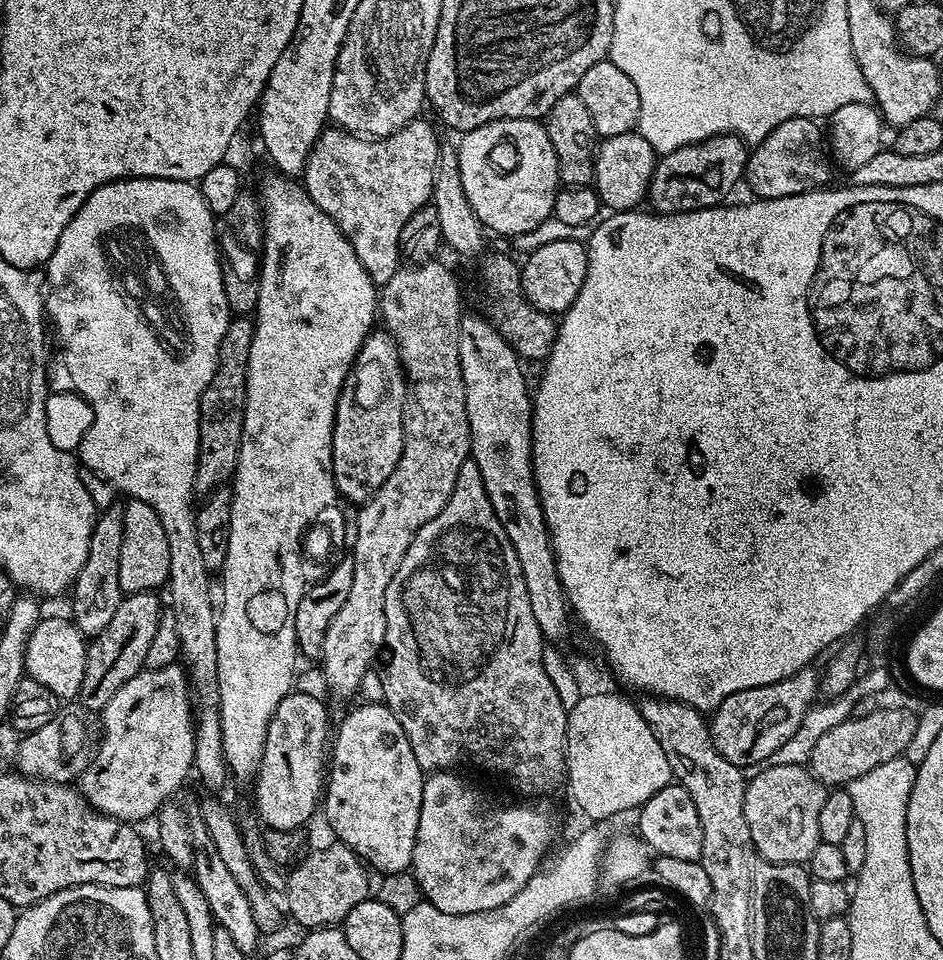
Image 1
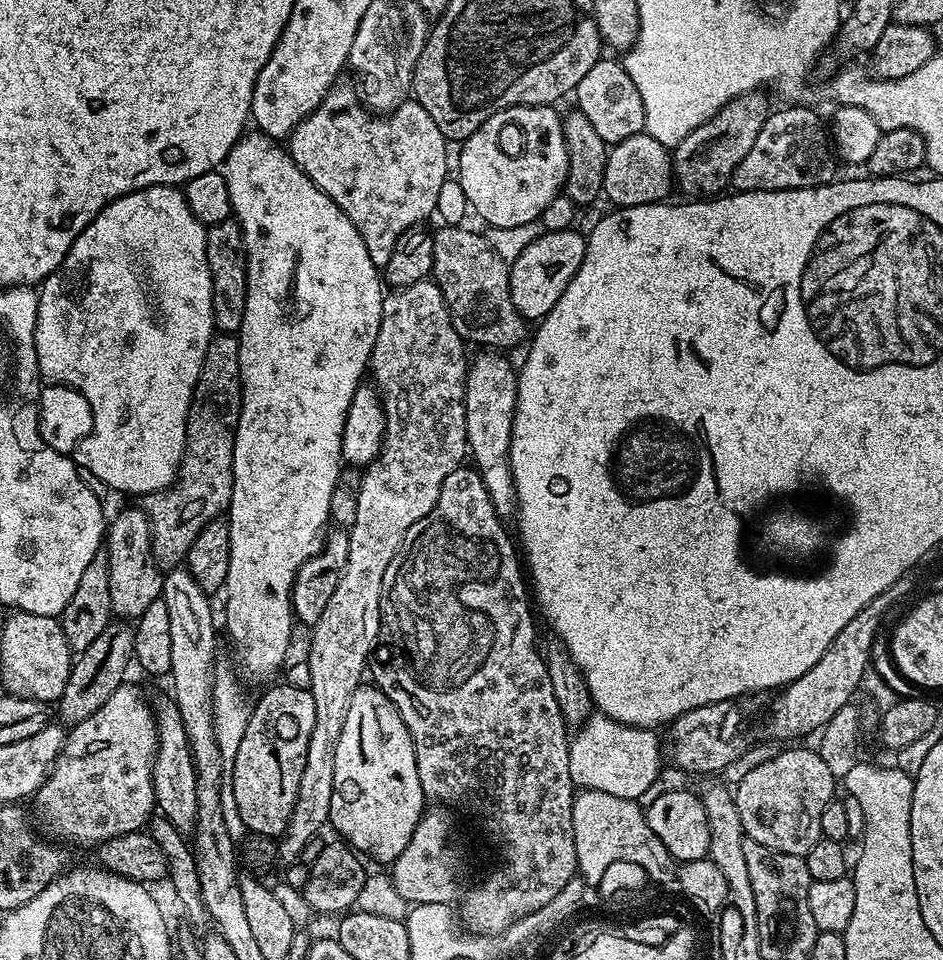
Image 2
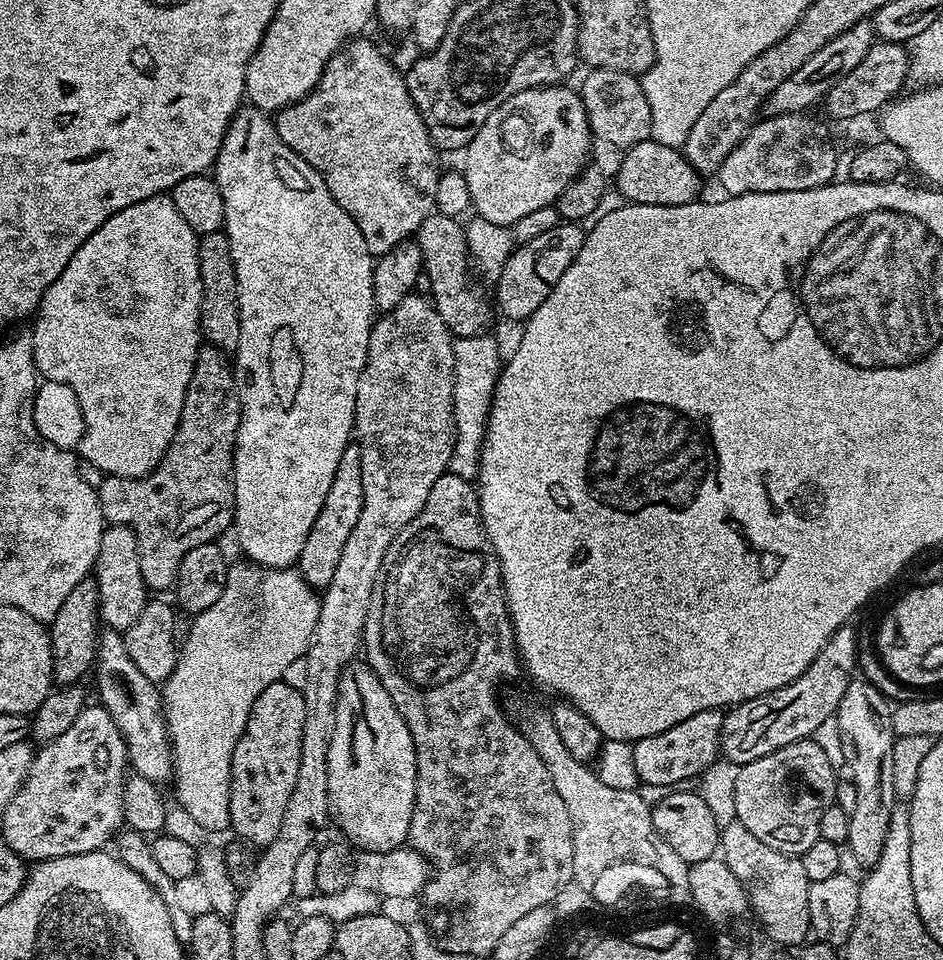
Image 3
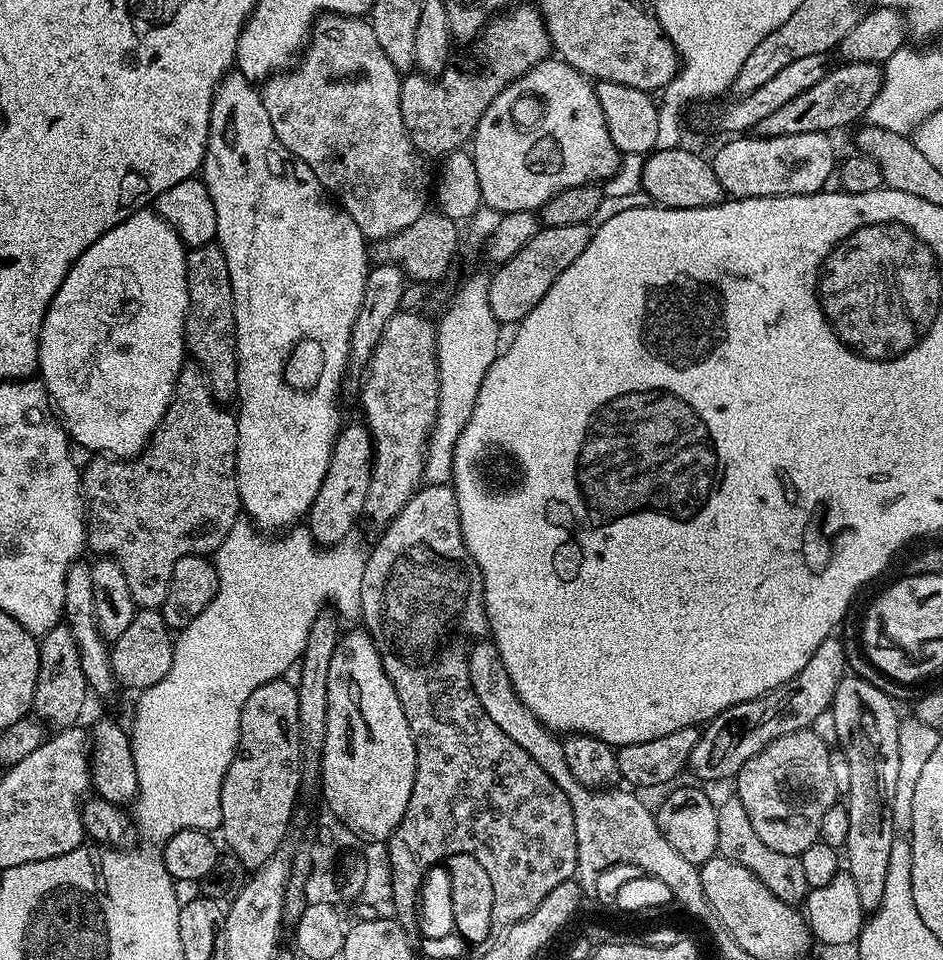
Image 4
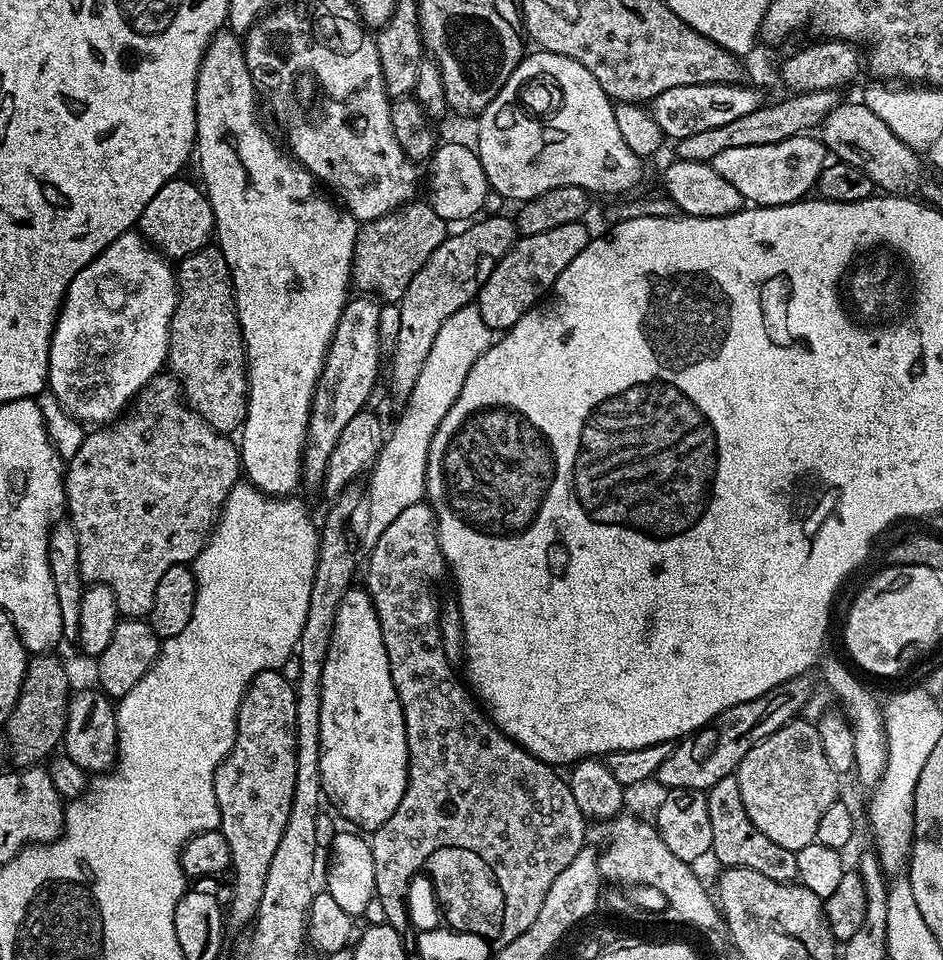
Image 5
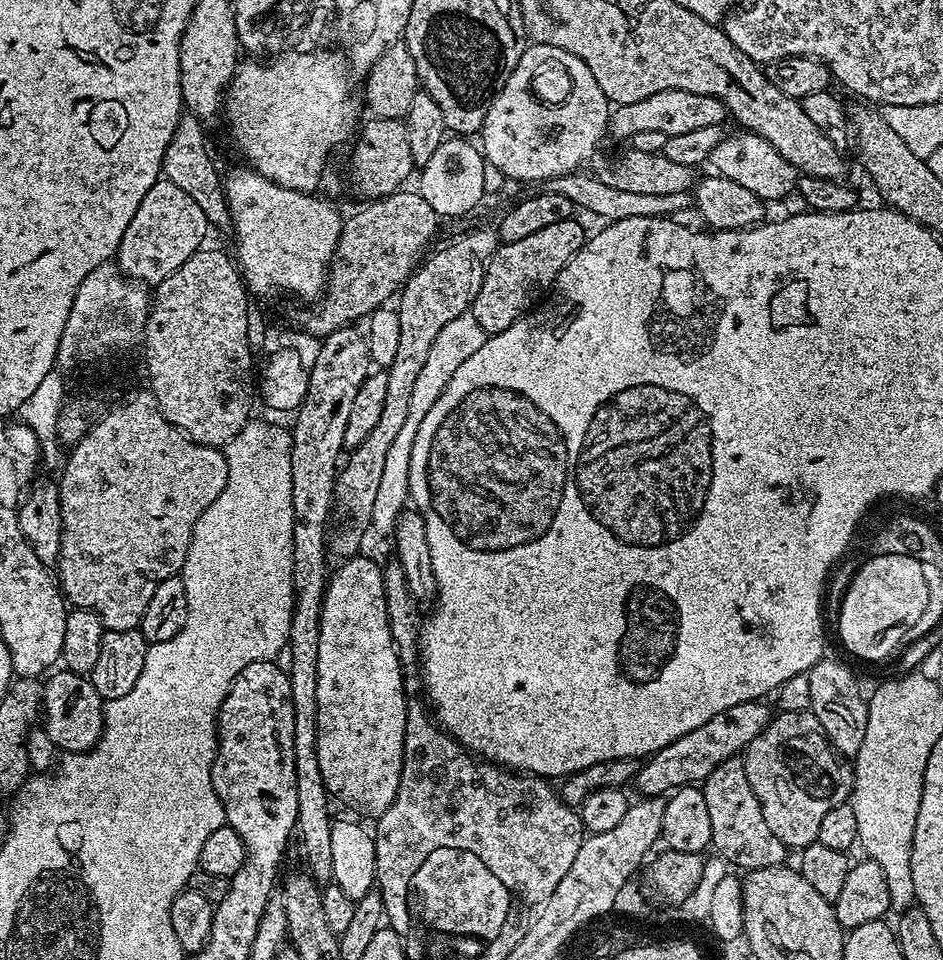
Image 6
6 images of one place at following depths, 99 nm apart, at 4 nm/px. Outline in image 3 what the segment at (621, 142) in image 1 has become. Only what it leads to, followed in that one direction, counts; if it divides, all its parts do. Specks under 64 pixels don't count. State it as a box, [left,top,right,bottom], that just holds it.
[614,139,701,206]

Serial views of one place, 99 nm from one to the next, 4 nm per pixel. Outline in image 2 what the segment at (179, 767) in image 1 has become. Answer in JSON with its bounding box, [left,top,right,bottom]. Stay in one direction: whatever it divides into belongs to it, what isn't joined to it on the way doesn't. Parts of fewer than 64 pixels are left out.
[34,682,156,846]

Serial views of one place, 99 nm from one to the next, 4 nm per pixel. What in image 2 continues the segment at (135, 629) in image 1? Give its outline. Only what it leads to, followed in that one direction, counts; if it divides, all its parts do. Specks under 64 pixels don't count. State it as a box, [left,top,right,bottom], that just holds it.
[56,623,135,726]

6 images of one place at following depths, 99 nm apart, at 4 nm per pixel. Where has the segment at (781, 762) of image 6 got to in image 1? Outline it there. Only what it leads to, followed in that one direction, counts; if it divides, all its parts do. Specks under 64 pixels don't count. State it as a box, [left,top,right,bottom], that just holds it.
[744,764,829,864]

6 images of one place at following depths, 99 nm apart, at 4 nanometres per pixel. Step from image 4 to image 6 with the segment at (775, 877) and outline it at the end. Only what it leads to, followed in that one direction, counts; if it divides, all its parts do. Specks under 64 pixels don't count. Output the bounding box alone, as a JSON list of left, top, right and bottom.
[702,756,785,872]

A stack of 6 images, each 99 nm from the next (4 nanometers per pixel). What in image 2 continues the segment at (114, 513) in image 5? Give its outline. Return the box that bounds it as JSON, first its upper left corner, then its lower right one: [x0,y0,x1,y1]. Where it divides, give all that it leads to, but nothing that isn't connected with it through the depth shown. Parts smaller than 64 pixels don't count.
[142,334,240,570]

